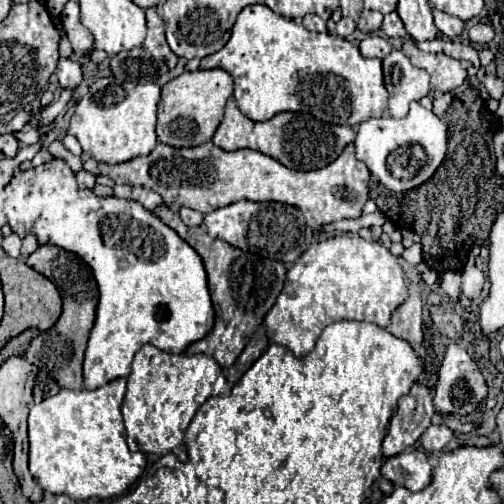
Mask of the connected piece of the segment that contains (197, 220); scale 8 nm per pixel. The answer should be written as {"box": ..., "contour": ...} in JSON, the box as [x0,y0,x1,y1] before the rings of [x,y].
{"box":[179,208,205,226],"contour":[[[181,208],[179,214],[181,214],[181,220],[183,220],[187,226],[201,226],[201,224],[203,224],[203,218],[205,218],[201,212],[191,210],[191,208]]]}

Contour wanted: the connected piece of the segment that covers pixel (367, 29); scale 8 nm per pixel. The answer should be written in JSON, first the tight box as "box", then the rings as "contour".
{"box":[359,10,383,34],"contour":[[[365,10],[359,18],[359,30],[365,32],[365,34],[373,34],[373,32],[379,32],[381,28],[381,22],[383,22],[383,14],[381,12],[371,12],[371,10]]]}

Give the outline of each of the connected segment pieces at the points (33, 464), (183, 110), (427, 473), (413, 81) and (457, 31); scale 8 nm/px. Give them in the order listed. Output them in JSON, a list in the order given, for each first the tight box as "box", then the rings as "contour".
[{"box":[29,378,145,500],"contour":[[[125,378],[111,380],[95,390],[59,390],[29,410],[29,470],[39,486],[51,494],[67,494],[73,500],[91,496],[111,498],[123,494],[145,470],[145,456],[131,452],[125,442],[121,402],[125,396]]]},{"box":[157,68,233,148],"contour":[[[221,68],[183,72],[181,76],[169,80],[161,88],[161,102],[157,116],[159,142],[175,148],[205,144],[207,140],[213,138],[217,126],[221,124],[223,108],[231,94],[233,94],[233,78]]]},{"box":[381,450,431,492],"contour":[[[419,450],[403,452],[385,460],[381,474],[393,482],[393,486],[403,486],[411,492],[419,492],[431,484],[431,464]]]},{"box":[383,50,429,118],"contour":[[[393,50],[383,58],[383,78],[389,92],[387,112],[393,118],[403,118],[413,100],[429,94],[429,74],[415,68],[401,50]]]},{"box":[433,10,463,40],"contour":[[[433,10],[433,14],[435,14],[435,26],[437,26],[447,38],[455,40],[455,38],[461,36],[461,32],[463,32],[463,20],[459,20],[459,18],[455,18],[455,16],[449,16],[449,14],[445,14],[445,12],[439,12],[439,10]]]}]

